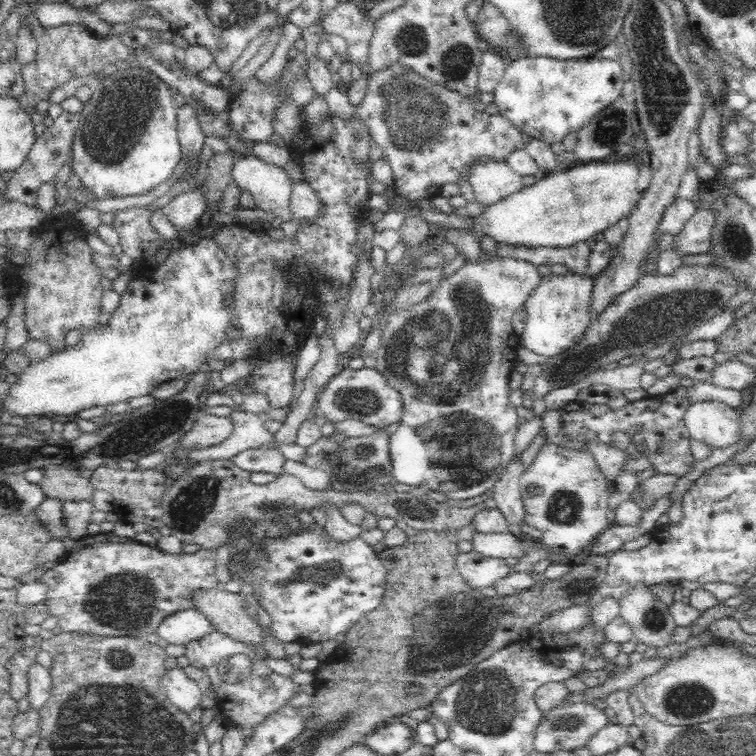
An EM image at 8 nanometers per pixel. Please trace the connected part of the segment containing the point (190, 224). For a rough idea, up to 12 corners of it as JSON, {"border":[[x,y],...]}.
{"border":[[200,186],[160,209],[171,226],[192,229],[204,212]]}

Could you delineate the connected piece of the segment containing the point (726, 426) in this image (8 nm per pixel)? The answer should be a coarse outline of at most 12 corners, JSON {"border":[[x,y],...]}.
{"border":[[719,400],[691,402],[691,438],[712,448],[738,438],[738,409]]}

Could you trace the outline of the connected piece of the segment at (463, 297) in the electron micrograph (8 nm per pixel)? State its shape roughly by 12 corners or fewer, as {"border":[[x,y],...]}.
{"border":[[466,262],[389,314],[394,482],[492,491],[519,427],[516,313],[541,284]]}

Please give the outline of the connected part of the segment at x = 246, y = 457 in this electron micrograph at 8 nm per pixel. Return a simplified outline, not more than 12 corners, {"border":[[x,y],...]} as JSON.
{"border":[[272,440],[231,458],[238,468],[280,476],[285,454]]}

